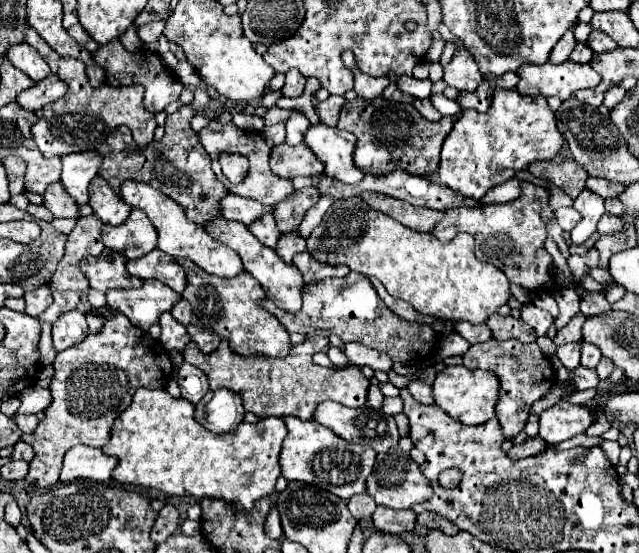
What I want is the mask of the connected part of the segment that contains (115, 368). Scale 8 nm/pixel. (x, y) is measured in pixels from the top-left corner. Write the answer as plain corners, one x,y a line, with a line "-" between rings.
100,307
90,309
88,313
104,319
100,333
88,335
82,343
56,355
52,363
56,373
50,383
52,403
44,411
44,419
40,419
34,433
22,435
22,441
34,447
34,459
30,461
30,471
26,475
26,481
32,487
58,485
62,457
70,447
80,443
104,447
110,439
116,417
130,407
134,389
162,389
174,371
172,359
168,351
160,347
160,341
134,327
120,311

